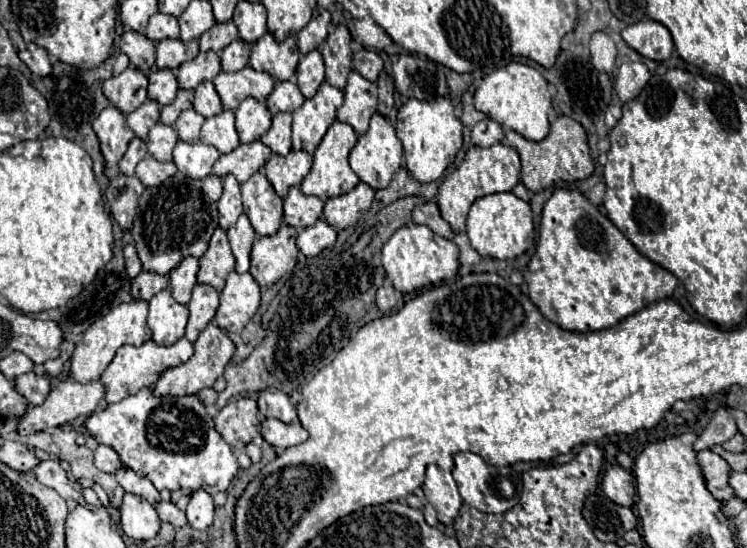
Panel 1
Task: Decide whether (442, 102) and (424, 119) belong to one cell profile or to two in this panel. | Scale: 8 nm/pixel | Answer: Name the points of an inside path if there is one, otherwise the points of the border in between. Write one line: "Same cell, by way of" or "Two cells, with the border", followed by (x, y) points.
Same cell, by way of (426, 119)

